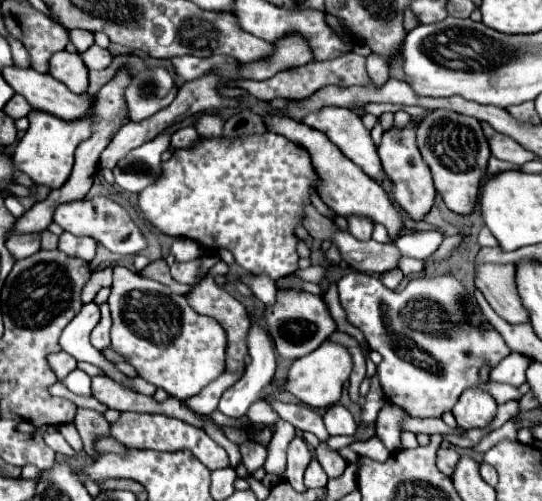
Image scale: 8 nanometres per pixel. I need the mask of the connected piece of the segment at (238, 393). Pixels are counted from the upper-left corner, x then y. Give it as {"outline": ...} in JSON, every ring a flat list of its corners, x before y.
{"outline":[[251,319,251,329,247,335,247,349,251,355,251,363,245,369,245,375,223,393,219,401,219,411,227,417,239,419,247,413,249,405,261,399,261,391,267,383,271,383,275,375,275,349,273,341,265,327,259,321]]}

